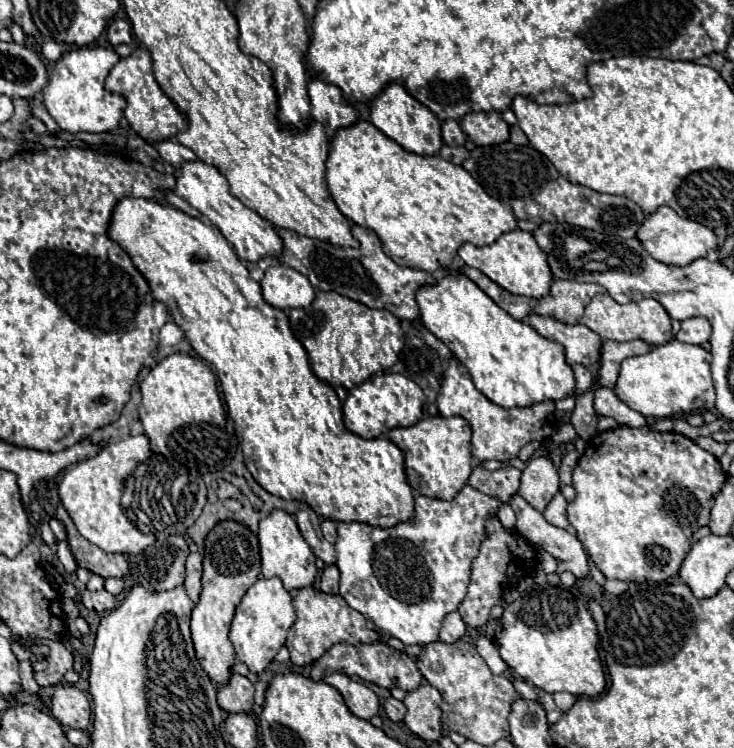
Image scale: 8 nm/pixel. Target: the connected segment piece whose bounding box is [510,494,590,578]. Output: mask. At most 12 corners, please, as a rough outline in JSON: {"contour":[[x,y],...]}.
{"contour":[[512,494],[516,532],[558,560],[558,572],[590,572],[580,540]]}

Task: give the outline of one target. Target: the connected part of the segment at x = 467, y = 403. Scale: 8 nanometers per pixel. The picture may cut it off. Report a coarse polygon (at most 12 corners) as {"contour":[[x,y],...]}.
{"contour":[[456,358],[436,406],[472,428],[472,456],[508,462],[552,436],[554,400],[502,408]]}

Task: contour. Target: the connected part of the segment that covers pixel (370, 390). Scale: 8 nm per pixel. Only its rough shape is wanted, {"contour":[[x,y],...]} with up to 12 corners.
{"contour":[[378,374],[344,400],[344,424],[378,438],[422,418],[422,388]]}

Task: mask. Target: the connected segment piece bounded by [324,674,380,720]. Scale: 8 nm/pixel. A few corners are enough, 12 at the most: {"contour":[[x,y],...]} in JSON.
{"contour":[[330,674],[324,682],[344,696],[358,718],[370,720],[380,708],[366,684],[346,674]]}

